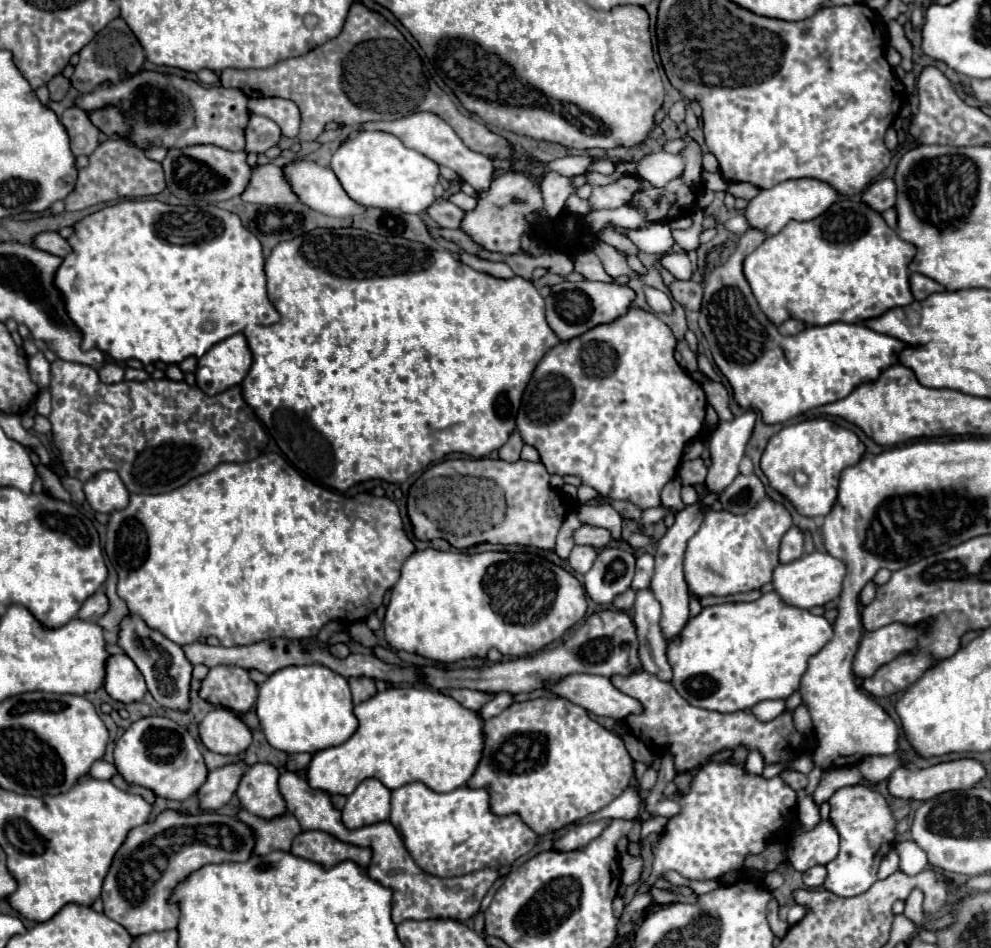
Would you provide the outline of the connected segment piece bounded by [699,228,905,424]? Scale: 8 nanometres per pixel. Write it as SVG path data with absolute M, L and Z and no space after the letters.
M749 228L739 238L739 246L731 254L731 258L709 274L703 304L699 310L699 328L709 342L717 368L731 384L735 402L745 410L755 408L757 412L761 412L765 424L781 424L811 408L845 398L861 382L875 380L883 368L889 368L897 362L897 356L905 348L905 344L893 336L869 330L863 324L845 324L845 322L833 322L827 326L809 326L797 336L781 334L779 328L757 306L751 288L743 276L743 258L751 254L765 238L767 234L763 230Z

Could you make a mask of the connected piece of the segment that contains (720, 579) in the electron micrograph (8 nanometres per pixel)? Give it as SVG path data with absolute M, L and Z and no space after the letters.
M765 498L759 506L743 516L725 510L709 510L699 532L689 540L685 550L685 582L695 596L729 596L737 592L751 592L771 582L777 568L777 552L781 536L793 526L791 514L785 506Z

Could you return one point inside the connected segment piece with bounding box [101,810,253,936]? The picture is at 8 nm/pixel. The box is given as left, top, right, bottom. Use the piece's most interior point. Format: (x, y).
(156, 855)

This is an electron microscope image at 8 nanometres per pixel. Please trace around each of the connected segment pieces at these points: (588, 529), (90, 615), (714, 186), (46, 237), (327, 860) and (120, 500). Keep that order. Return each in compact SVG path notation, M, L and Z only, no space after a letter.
M583 524L577 532L575 532L575 544L587 544L593 548L607 548L611 542L611 532L607 528L597 528L597 526L589 526Z
M95 592L93 596L89 596L87 600L85 600L85 604L81 606L81 610L79 610L79 618L81 620L97 620L105 610L107 610L107 596L105 596L105 592Z
M703 170L702 180L703 180L705 188L707 188L709 190L723 191L723 192L726 192L728 190L729 184L721 176L720 172L709 173L705 170Z
M41 232L41 234L37 234L37 236L33 238L31 246L39 248L39 250L43 250L43 252L49 252L49 254L53 254L53 256L59 256L59 258L63 258L63 256L67 256L67 254L71 252L67 240L61 238L57 232Z
M301 832L295 838L295 844L291 846L291 854L311 860L323 868L331 868L333 864L339 864L343 860L351 860L359 864L361 868L367 868L371 860L369 848L359 848L347 842L337 840L335 836L327 832Z
M103 470L85 482L85 498L95 512L115 512L127 506L129 492L113 470Z

